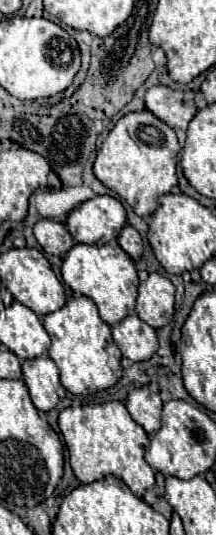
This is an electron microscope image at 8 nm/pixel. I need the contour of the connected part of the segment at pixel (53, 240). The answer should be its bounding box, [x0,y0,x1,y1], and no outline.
[34,218,74,256]

